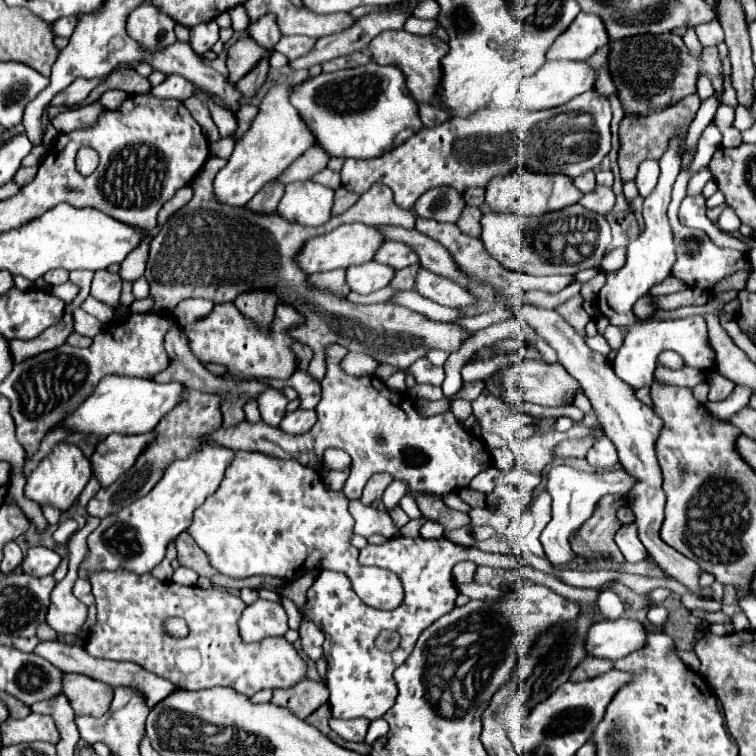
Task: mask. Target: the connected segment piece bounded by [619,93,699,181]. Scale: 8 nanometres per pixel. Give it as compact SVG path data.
M687 95L685 99L681 99L679 103L659 111L659 113L651 113L649 117L643 119L623 119L621 127L619 127L619 135L621 135L621 149L619 149L619 169L621 169L621 177L623 181L635 179L637 175L637 167L643 159L659 159L663 155L663 151L667 149L667 139L671 139L671 135L683 127L683 131L687 131L689 123L693 121L695 113L699 109L699 95Z

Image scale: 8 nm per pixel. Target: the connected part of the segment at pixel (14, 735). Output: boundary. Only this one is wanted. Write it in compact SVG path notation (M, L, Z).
M31 713L25 719L7 719L1 725L2 745L9 746L23 742L51 741L57 743L59 735L53 725L53 719L47 715Z

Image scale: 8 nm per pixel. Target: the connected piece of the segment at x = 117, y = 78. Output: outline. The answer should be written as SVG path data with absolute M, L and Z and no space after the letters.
M127 69L127 71L121 71L121 73L109 75L109 79L105 83L101 83L99 87L95 87L85 101L95 103L109 89L121 89L127 95L145 95L151 89L151 85L149 85L149 79L137 75L135 69Z

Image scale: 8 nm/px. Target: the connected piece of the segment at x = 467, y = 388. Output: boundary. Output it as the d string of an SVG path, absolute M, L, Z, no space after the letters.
M467 381L467 383L463 383L463 387L457 391L457 395L451 397L451 399L453 399L453 401L455 401L455 399L473 401L473 399L475 399L475 391L483 391L483 389L485 389L483 381Z

